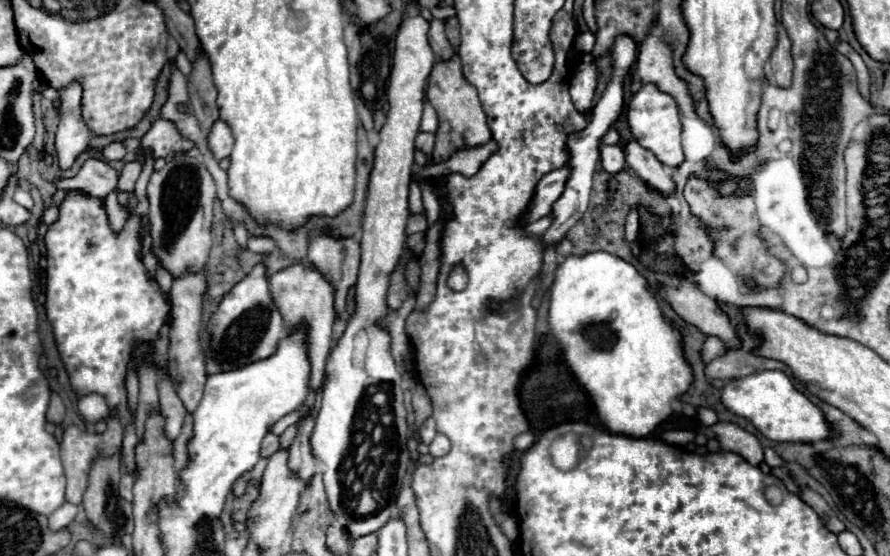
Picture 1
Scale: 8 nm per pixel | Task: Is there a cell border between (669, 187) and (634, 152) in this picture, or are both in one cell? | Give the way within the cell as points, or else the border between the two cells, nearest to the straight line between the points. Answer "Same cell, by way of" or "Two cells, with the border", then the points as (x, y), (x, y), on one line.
Same cell, by way of (649, 173)

